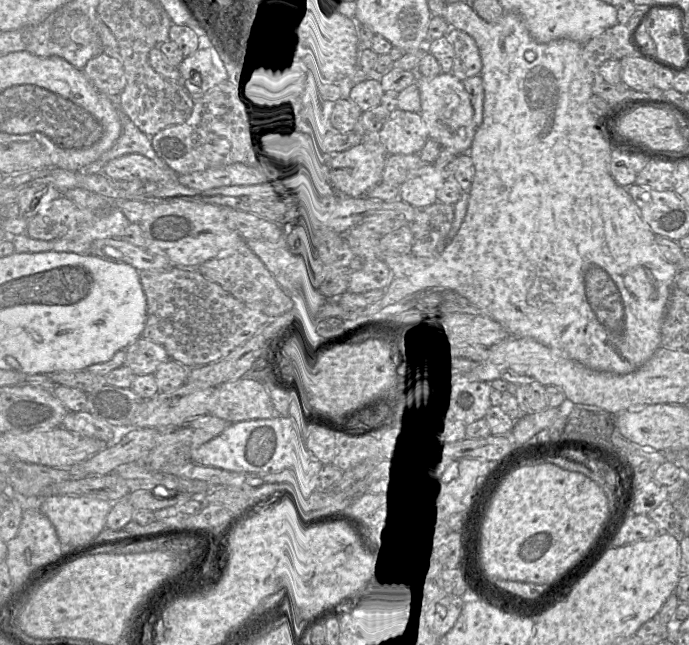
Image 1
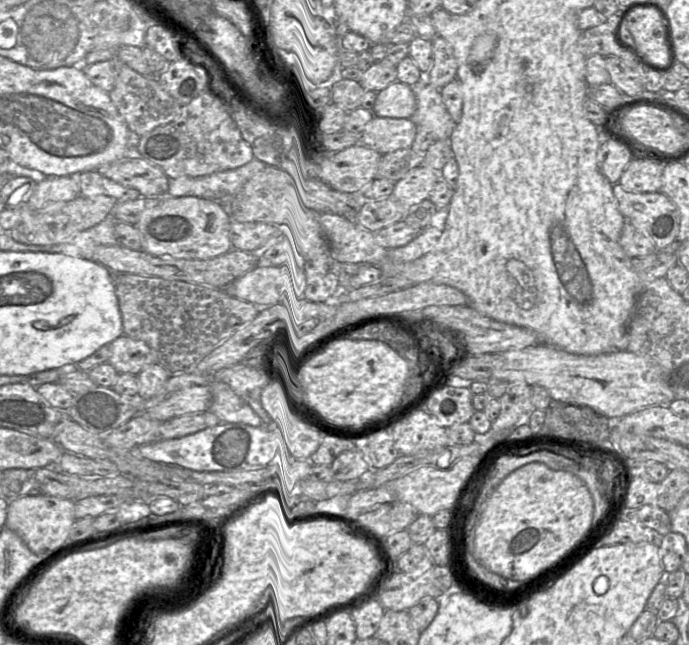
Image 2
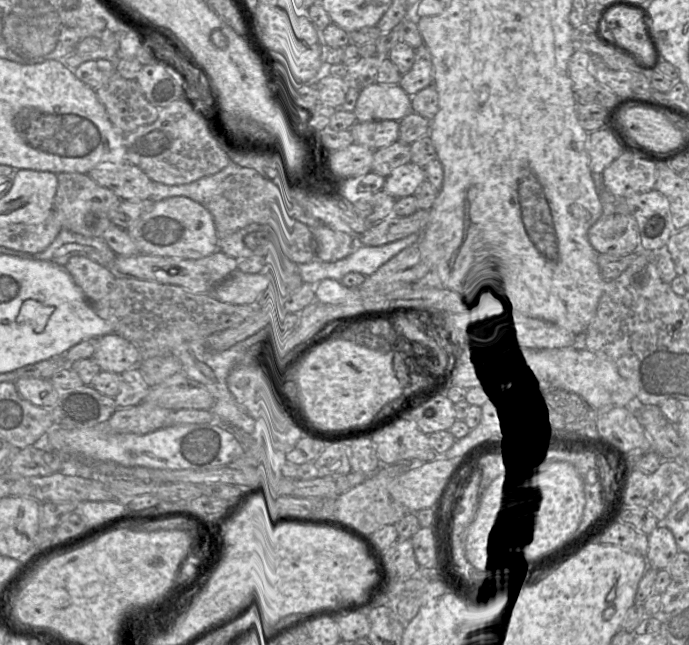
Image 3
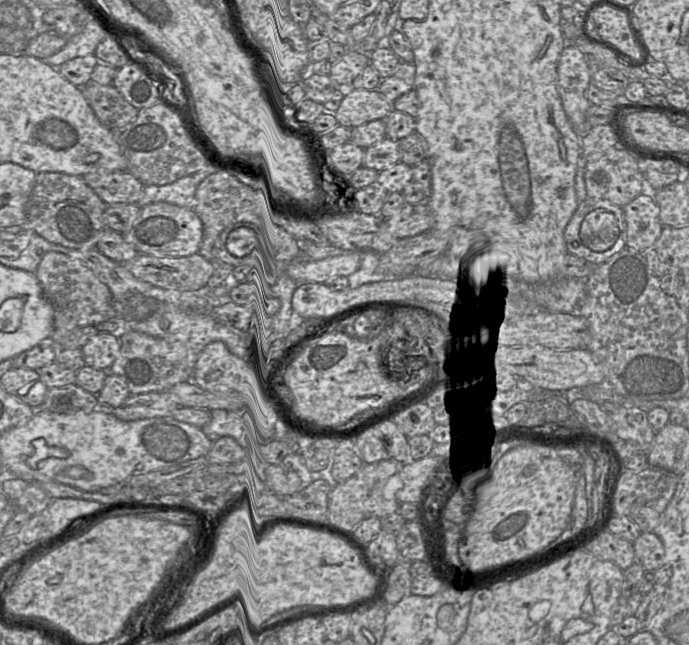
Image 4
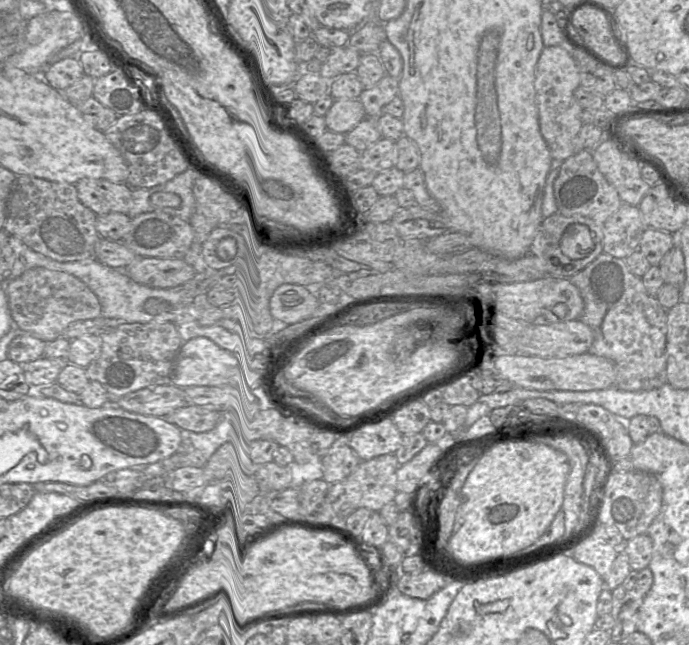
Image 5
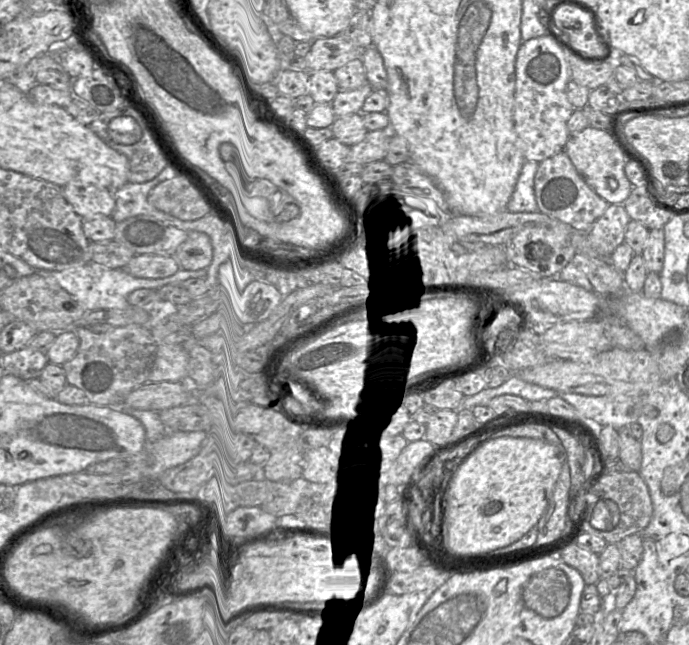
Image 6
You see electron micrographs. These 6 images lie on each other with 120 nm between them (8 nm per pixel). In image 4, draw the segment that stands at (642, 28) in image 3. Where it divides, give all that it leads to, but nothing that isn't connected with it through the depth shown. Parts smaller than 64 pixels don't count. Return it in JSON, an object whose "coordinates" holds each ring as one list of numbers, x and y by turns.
{"coordinates":[[602,6,590,17,596,33,633,58,643,60,645,51,635,34,627,12]]}

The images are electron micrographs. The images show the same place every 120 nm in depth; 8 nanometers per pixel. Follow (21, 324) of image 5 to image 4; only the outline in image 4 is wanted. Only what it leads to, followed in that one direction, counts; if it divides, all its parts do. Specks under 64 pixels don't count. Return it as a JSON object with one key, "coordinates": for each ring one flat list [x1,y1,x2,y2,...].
{"coordinates":[[49,252,40,261,35,275,44,296,53,305,54,323,50,341,58,347,60,341,73,329,103,322,144,320,155,313,163,302,142,294,133,294,123,301,114,299,108,286,78,260,60,252]]}

